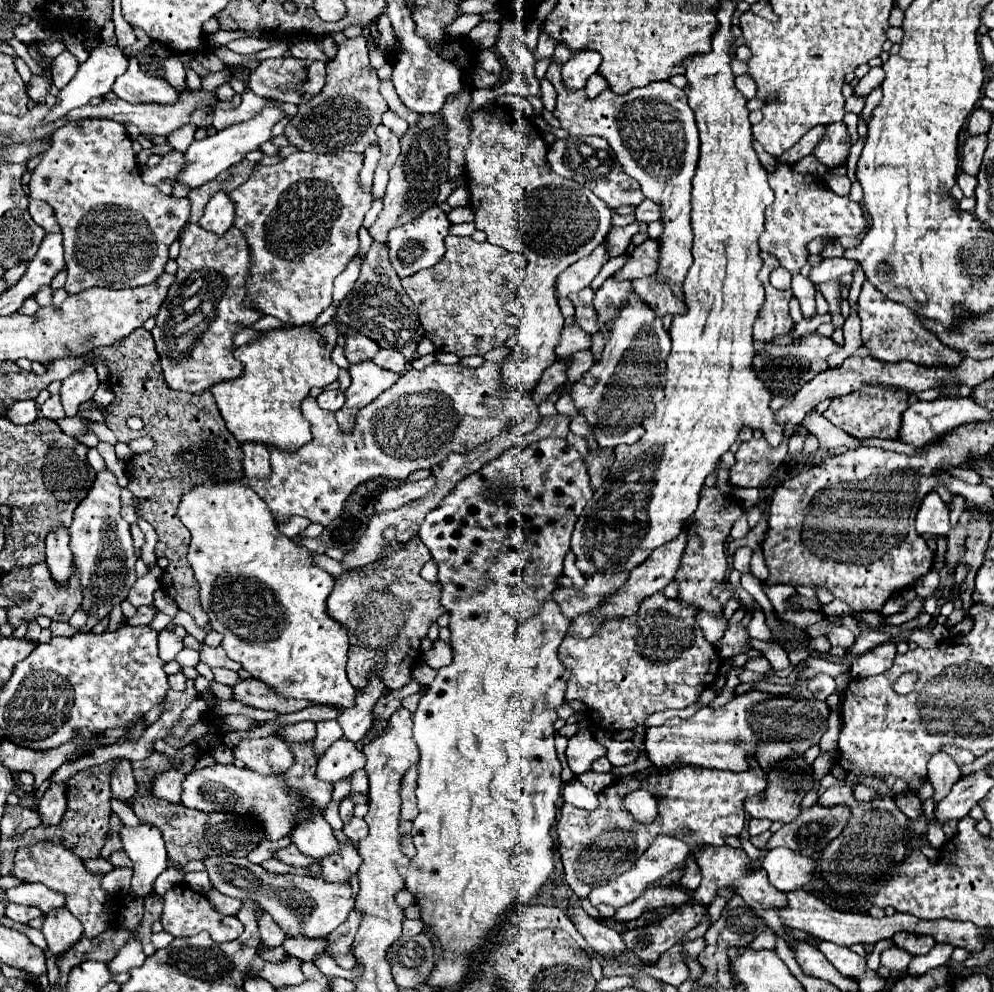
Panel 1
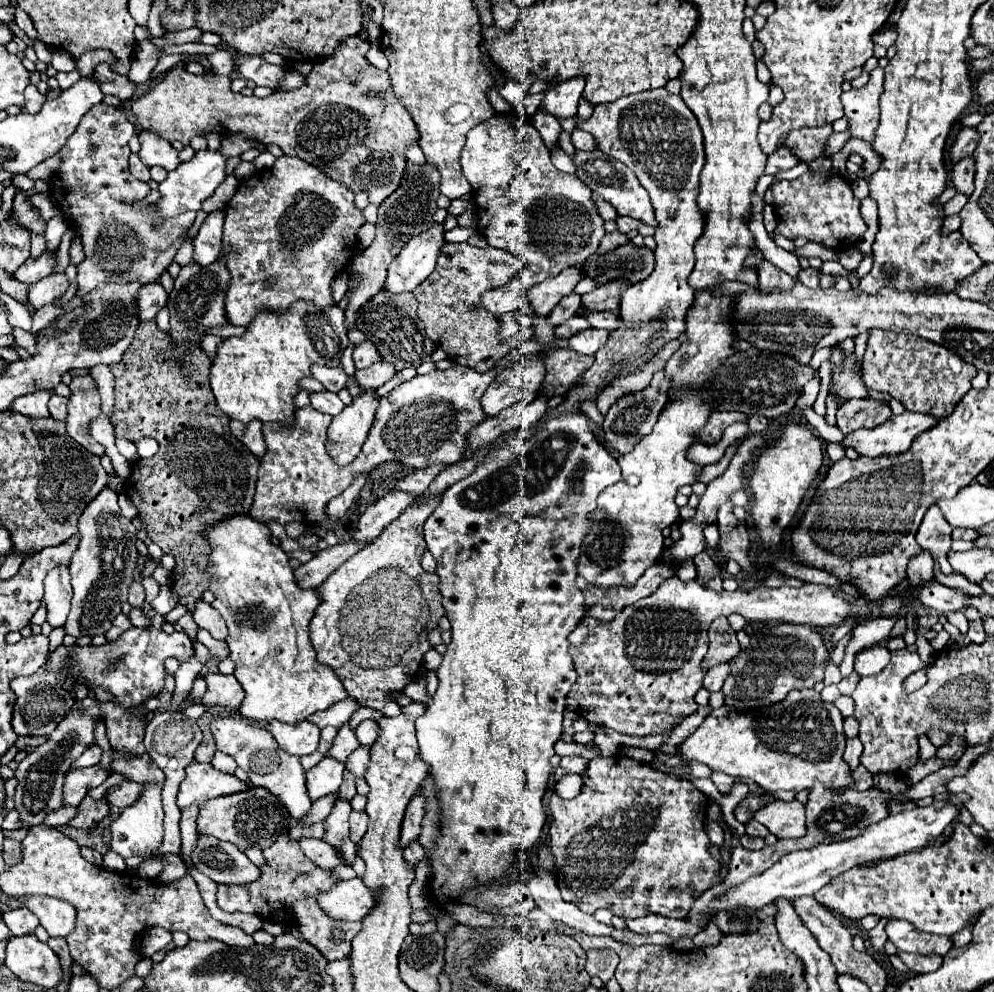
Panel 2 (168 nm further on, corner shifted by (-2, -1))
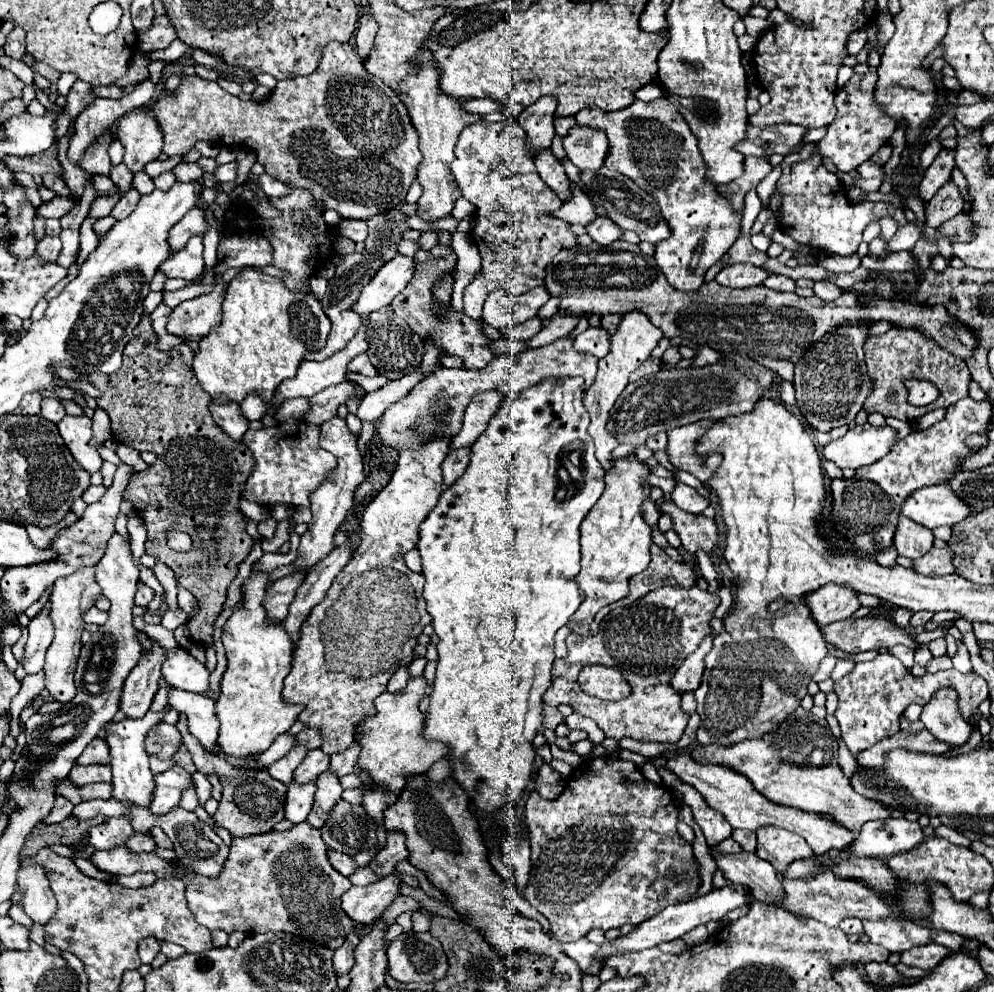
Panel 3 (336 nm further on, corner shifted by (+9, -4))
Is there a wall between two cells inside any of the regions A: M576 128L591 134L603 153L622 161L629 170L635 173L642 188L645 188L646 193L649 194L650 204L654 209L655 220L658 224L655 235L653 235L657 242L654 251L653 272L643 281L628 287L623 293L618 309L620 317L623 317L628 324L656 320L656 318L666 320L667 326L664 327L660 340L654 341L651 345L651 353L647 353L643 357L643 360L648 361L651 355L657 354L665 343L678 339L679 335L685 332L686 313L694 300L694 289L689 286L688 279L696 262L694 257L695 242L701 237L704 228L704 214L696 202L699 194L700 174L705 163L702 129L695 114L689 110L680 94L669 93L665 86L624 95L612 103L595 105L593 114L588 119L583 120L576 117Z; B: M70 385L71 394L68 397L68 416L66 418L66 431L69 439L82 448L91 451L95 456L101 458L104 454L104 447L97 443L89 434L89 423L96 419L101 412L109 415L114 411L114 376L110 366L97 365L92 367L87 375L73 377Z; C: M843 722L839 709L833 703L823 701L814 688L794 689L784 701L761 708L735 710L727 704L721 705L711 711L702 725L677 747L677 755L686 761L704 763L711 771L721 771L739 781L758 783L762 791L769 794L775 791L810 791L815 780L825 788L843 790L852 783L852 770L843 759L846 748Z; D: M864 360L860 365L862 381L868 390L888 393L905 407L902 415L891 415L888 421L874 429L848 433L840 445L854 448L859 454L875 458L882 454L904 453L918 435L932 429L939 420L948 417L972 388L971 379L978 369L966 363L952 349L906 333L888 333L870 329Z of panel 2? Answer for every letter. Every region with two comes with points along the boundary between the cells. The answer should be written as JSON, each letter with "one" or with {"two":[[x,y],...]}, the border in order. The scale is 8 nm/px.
{"A":"one","B":{"two":[[87,374],[96,383],[99,394],[99,407],[102,411]]},"C":"one","D":{"two":[[905,410],[928,412],[939,419]]}}

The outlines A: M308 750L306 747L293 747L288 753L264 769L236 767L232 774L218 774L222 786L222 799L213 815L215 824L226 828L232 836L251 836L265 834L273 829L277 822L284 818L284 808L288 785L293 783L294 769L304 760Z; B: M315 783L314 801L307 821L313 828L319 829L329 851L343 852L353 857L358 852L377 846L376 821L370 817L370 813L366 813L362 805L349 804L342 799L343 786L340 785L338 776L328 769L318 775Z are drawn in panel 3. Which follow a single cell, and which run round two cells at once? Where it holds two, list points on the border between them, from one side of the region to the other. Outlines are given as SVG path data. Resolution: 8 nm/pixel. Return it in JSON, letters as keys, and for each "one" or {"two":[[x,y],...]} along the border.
{"A":{"two":[[264,769],[276,779],[287,785]]},"B":{"two":[[341,796],[329,810],[319,829]]}}

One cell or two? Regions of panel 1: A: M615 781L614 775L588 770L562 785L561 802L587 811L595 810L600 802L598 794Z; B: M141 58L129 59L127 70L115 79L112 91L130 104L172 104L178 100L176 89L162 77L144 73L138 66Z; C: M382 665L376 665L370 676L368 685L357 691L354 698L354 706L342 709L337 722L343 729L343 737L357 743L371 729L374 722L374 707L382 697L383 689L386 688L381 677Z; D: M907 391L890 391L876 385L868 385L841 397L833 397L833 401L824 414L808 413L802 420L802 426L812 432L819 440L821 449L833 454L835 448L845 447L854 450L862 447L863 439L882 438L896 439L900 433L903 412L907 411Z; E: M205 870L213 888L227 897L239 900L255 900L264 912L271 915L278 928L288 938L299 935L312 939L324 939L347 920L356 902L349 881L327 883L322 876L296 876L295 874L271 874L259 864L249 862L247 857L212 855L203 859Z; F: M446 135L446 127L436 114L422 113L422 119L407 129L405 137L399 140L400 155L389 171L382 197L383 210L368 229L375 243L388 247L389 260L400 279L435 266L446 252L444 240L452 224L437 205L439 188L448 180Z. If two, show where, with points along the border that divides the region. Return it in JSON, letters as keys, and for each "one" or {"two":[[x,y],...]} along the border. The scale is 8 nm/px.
{"A":{"two":[[575,777],[586,786],[597,794]]},"B":"one","C":"one","D":{"two":[[823,414],[836,427],[860,440]]},"E":"one","F":{"two":[[436,205],[429,207],[418,217],[393,227],[387,233],[387,245]]}}

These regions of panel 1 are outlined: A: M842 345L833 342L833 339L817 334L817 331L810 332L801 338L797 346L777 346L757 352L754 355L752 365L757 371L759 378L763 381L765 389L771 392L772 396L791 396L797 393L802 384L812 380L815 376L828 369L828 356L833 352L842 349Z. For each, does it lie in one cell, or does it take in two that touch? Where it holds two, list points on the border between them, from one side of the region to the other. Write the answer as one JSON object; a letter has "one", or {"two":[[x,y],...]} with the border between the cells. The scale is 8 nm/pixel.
{"A":"one"}

